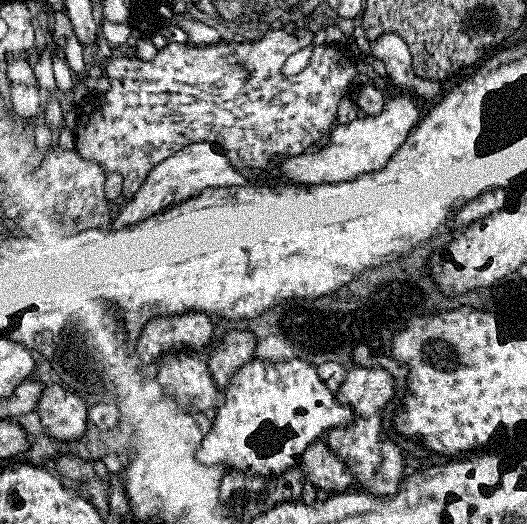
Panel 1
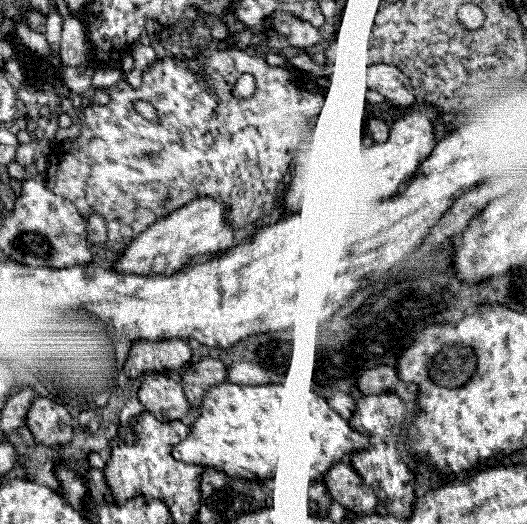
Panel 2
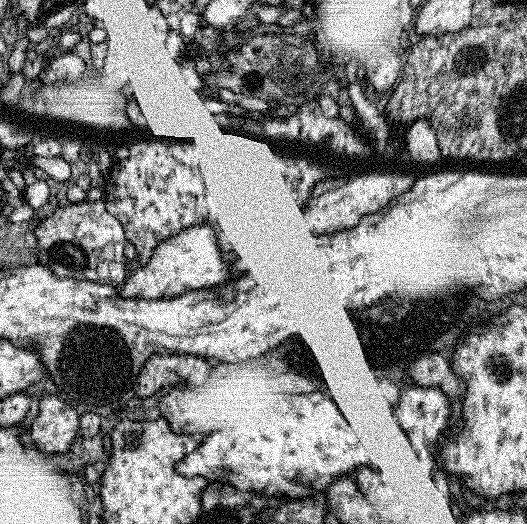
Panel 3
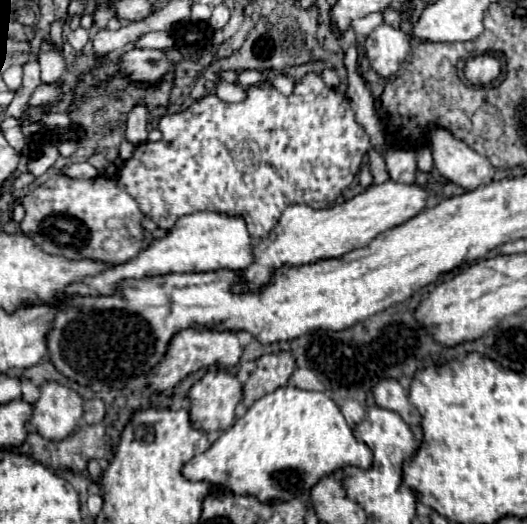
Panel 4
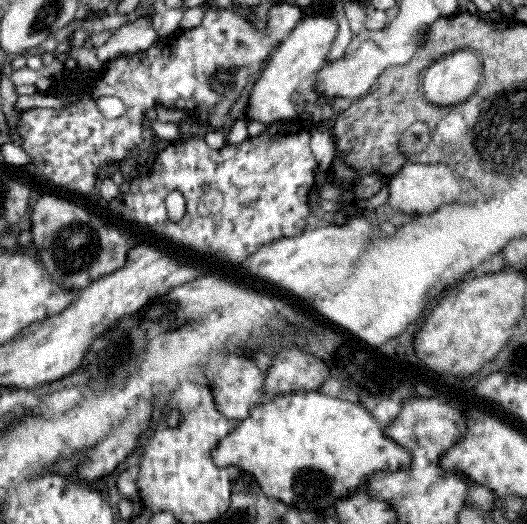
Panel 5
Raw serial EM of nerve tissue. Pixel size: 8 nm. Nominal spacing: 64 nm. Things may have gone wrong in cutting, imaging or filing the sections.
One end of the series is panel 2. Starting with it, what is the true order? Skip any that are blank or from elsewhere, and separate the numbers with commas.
2, 1, 3, 4, 5

